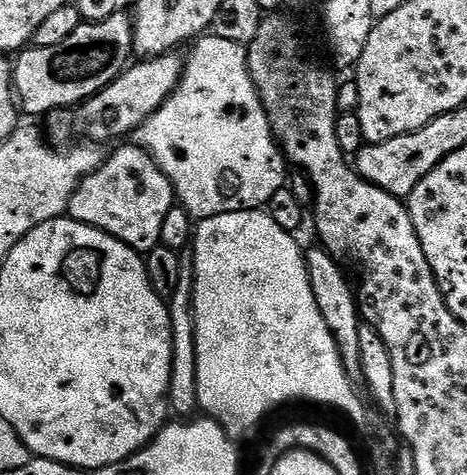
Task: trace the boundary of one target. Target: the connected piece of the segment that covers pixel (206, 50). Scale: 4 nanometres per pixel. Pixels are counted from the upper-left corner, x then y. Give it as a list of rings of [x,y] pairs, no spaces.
[[[210,33],[208,36],[196,39],[193,48],[194,50],[187,54],[181,83],[177,85],[172,96],[143,125],[137,127],[135,131],[136,145],[140,146],[142,150],[147,150],[155,160],[155,164],[159,164],[161,171],[171,180],[176,201],[188,210],[189,215],[194,220],[219,216],[223,212],[243,212],[244,210],[259,210],[268,207],[271,196],[275,196],[275,192],[286,189],[285,166],[287,167],[287,159],[282,154],[281,147],[278,146],[277,140],[273,136],[269,117],[263,108],[260,96],[257,95],[255,84],[251,80],[249,56],[246,47],[231,44],[229,40],[223,40],[218,34]]]

